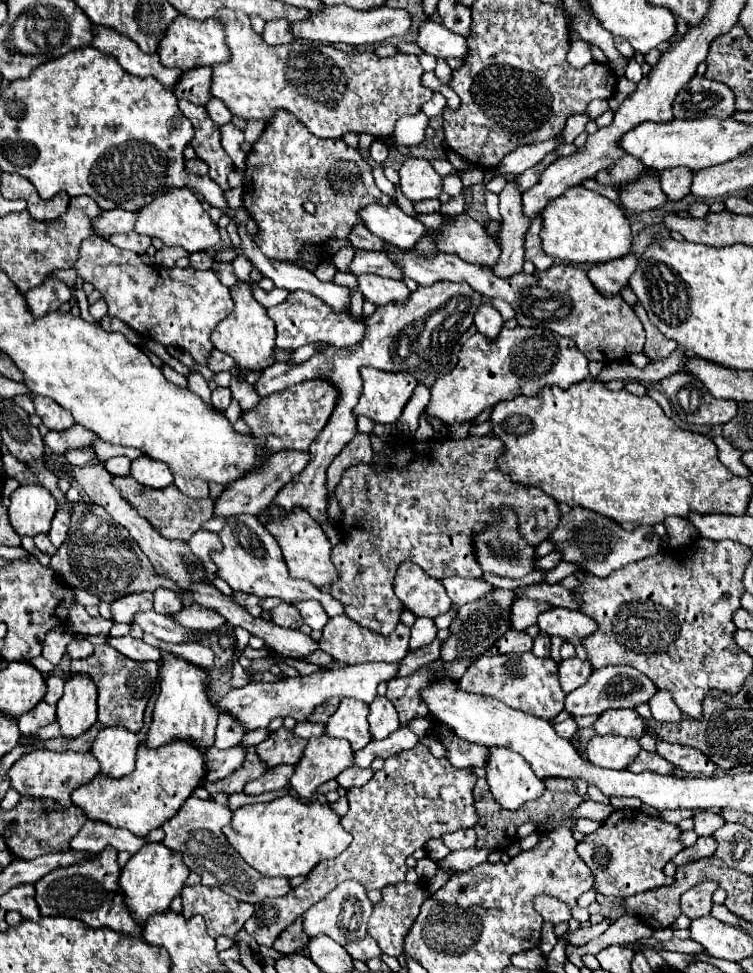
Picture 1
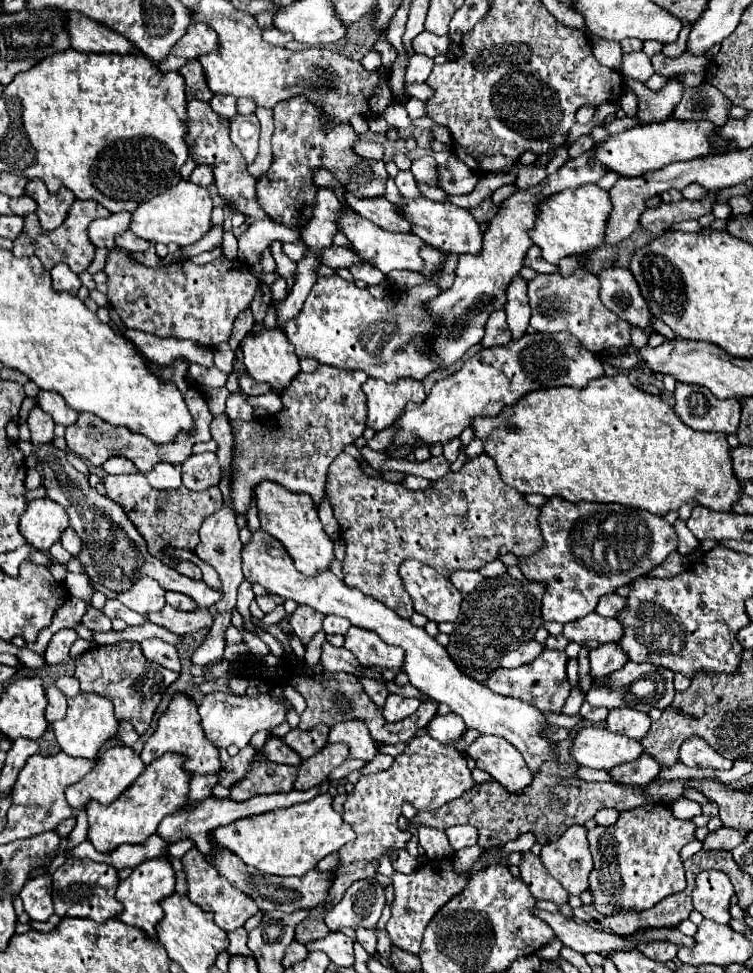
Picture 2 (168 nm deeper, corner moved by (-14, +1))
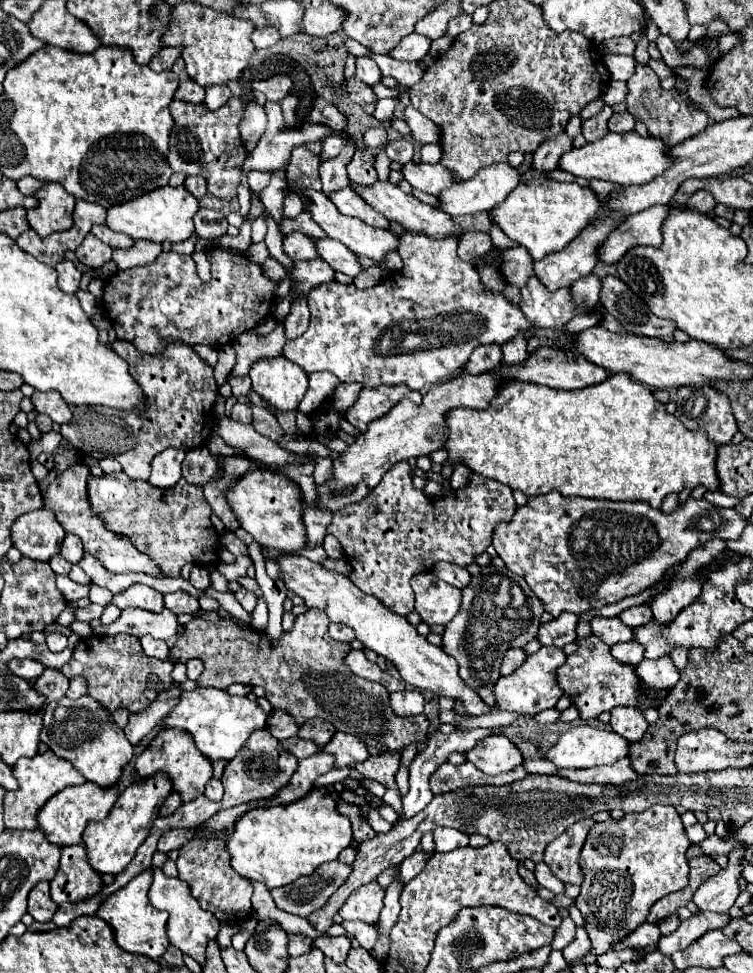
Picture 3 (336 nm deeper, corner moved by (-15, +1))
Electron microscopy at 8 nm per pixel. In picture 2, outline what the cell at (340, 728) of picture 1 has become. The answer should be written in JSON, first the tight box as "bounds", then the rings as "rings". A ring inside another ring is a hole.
{"bounds":[328,718,378,762],"rings":[[[360,718],[332,726],[328,742],[346,742],[350,746],[350,758],[358,758],[366,762],[370,762],[378,754],[376,742],[370,736],[368,726]]]}

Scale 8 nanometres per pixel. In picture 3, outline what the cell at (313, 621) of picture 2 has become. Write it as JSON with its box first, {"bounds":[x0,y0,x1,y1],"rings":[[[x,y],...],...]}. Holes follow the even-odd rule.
{"bounds":[171,608,429,756],"rings":[[[309,608],[309,612],[295,618],[293,628],[283,632],[279,642],[273,642],[267,632],[253,630],[247,622],[237,618],[219,622],[207,622],[203,618],[193,618],[185,624],[183,634],[171,648],[171,664],[185,664],[199,658],[205,666],[203,674],[197,678],[197,686],[229,688],[231,684],[263,686],[267,700],[273,708],[289,712],[299,724],[321,718],[347,734],[355,734],[363,740],[371,756],[385,752],[399,752],[409,744],[421,744],[429,734],[429,720],[425,714],[411,718],[383,718],[383,686],[355,676],[343,658],[351,652],[349,644],[335,642],[329,632],[329,618],[323,610]]]}

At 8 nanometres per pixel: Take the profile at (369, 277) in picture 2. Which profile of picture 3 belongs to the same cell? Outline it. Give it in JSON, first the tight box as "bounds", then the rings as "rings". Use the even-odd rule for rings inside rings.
{"bounds":[313,238,361,278],"rings":[[[315,238],[313,242],[319,250],[319,258],[323,258],[335,272],[343,272],[351,278],[355,278],[361,272],[357,256],[341,242],[335,242],[331,238]]]}

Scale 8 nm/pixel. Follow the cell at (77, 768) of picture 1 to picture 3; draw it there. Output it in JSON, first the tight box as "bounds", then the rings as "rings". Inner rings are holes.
{"bounds":[3,750,85,830],"rings":[[[51,750],[37,754],[35,758],[19,758],[19,762],[13,766],[13,776],[19,782],[19,790],[7,792],[3,798],[3,820],[7,830],[35,830],[37,828],[37,810],[59,790],[67,786],[77,786],[83,784],[85,778],[71,766],[71,762],[57,758]]]}

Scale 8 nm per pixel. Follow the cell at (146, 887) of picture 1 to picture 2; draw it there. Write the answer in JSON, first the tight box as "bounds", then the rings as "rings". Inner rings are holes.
{"bounds":[116,856,176,936],"rings":[[[168,856],[142,862],[140,866],[134,868],[134,872],[126,880],[120,882],[120,886],[116,890],[116,898],[124,904],[124,912],[118,916],[118,920],[146,930],[148,936],[156,936],[156,924],[164,916],[160,902],[176,892],[174,886],[176,886],[176,870],[172,868]]]}

